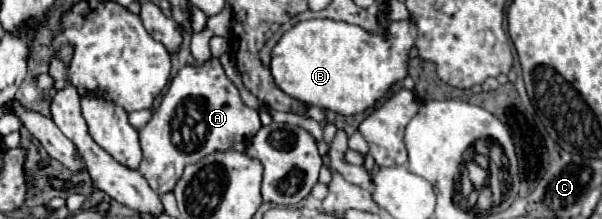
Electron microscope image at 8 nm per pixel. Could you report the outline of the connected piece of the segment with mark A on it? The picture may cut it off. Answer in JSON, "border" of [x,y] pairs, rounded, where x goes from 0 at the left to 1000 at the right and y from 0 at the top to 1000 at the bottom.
{"border":[[[347,269],[337,297],[307,297],[287,352],[251,553],[231,598],[238,680],[231,790],[257,881],[287,872],[311,753],[334,735],[354,689],[384,680],[394,644],[414,653],[430,589],[430,516],[404,479],[394,397],[377,361],[364,269]]]}

